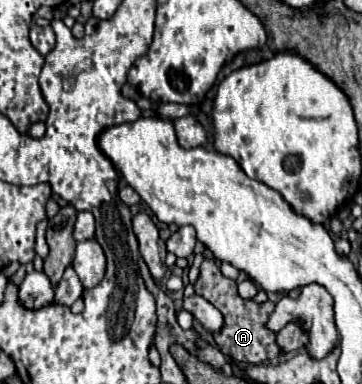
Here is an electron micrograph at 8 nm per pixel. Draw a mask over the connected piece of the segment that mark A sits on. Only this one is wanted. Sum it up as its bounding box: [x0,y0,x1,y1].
[194,259,280,363]

